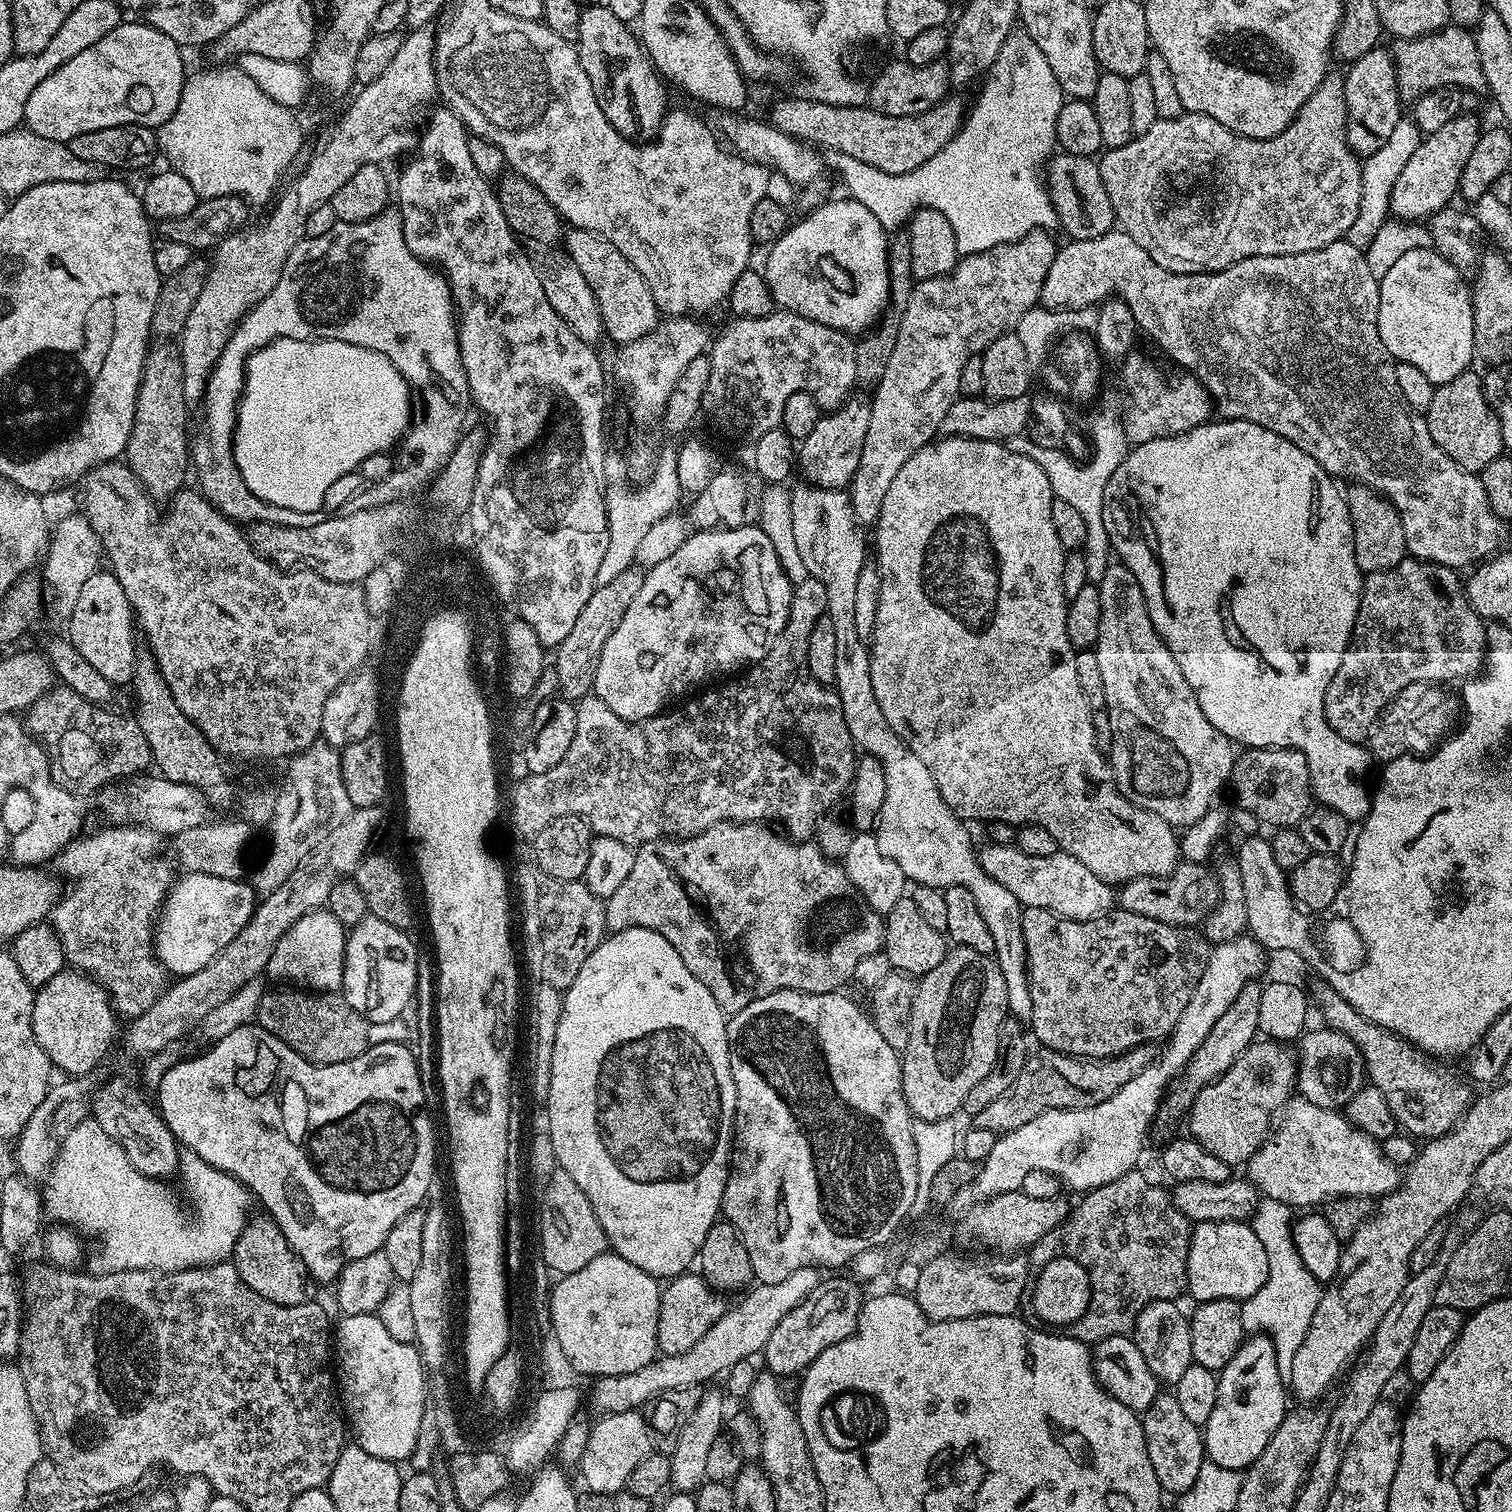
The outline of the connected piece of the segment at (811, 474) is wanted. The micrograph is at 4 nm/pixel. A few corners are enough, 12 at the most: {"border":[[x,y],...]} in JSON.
{"border":[[849,399],[799,441],[798,472],[847,489],[858,470],[871,403]]}

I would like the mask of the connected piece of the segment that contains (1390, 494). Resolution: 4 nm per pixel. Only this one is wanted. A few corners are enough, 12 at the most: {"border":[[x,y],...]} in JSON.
{"border":[[1129,232],[1056,249],[1039,303],[1123,298],[1223,419],[1402,518],[1501,547],[1430,438],[1347,238],[1174,274]]}

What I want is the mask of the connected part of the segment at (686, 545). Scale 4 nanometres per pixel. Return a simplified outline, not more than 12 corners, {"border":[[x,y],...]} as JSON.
{"border":[[759,526],[647,569],[598,662],[618,718],[760,663],[793,587]]}

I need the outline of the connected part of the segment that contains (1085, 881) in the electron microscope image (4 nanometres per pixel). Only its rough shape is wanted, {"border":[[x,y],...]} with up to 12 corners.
{"border":[[988,842],[982,870],[1024,908],[1096,920],[1117,889],[1058,850]]}

